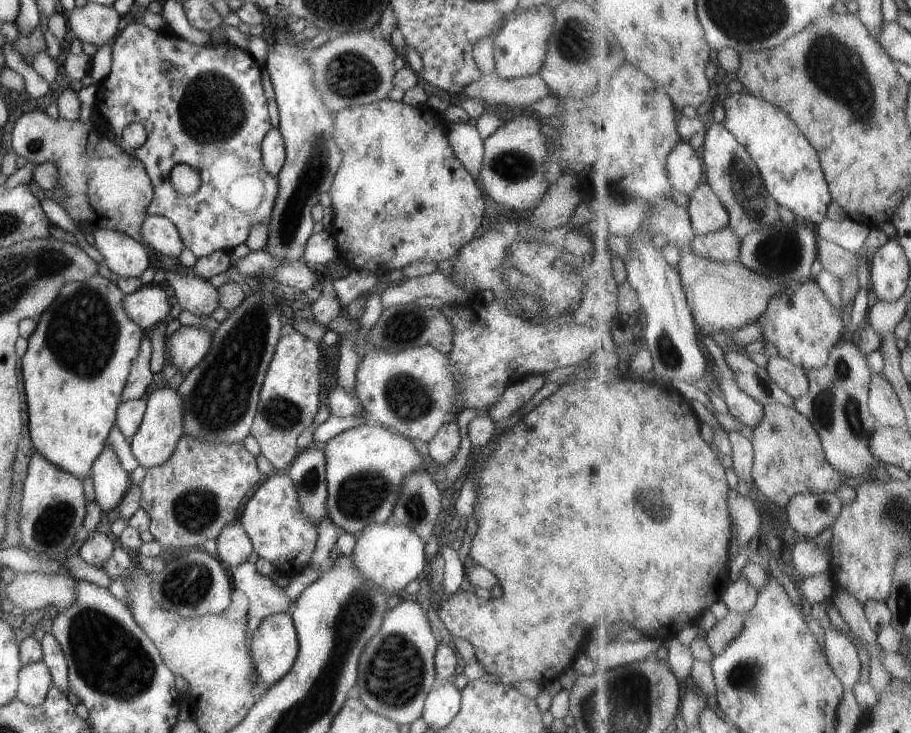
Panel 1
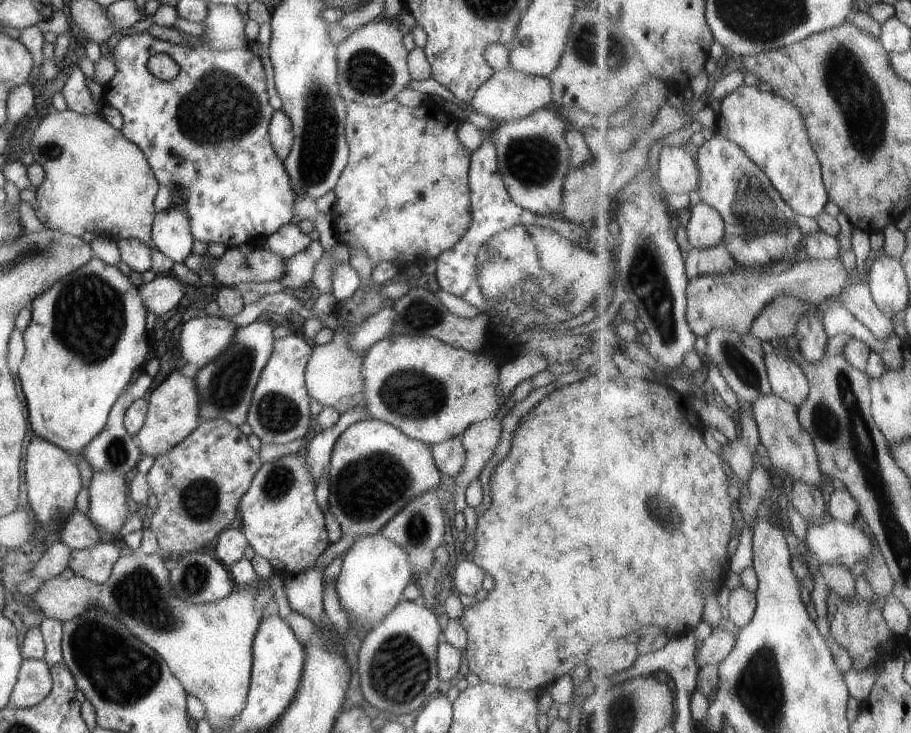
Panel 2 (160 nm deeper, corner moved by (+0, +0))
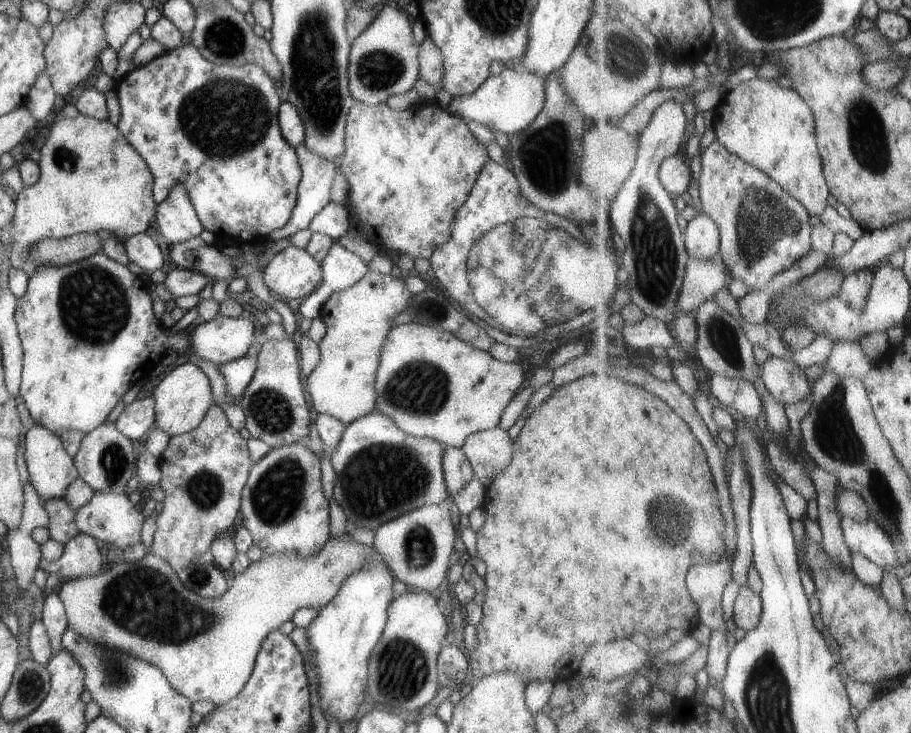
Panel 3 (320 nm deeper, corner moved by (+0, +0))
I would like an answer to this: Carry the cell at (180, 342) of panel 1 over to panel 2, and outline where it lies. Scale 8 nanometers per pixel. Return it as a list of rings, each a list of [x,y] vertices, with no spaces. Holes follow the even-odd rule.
[[[197,316],[181,324],[175,347],[183,360],[201,369],[231,344],[235,330],[235,324],[229,324],[222,316]]]

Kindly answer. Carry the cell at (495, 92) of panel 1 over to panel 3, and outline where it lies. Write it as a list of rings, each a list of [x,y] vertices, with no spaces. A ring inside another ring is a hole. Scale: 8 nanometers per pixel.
[[[503,68],[499,74],[489,75],[475,92],[453,97],[447,110],[463,120],[475,120],[489,130],[503,132],[509,136],[521,132],[542,109],[544,82],[542,75]]]

